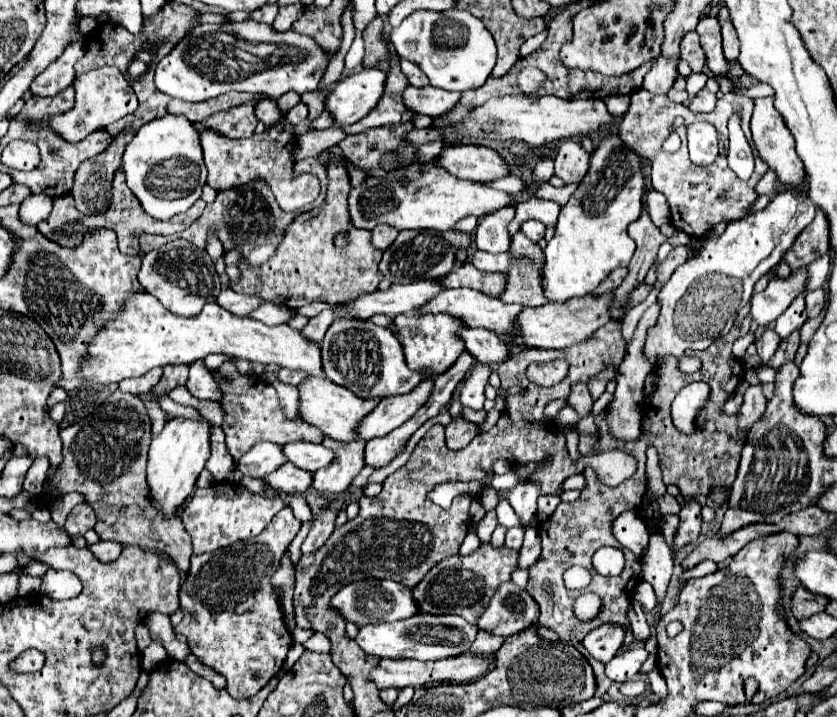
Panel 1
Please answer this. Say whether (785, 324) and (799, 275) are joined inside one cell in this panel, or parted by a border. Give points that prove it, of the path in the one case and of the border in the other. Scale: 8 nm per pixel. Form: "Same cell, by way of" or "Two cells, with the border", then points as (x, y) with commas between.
Two cells, with the border (775, 323), (777, 318), (787, 310), (795, 298), (806, 293)

